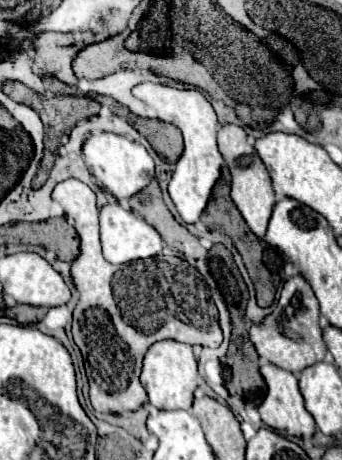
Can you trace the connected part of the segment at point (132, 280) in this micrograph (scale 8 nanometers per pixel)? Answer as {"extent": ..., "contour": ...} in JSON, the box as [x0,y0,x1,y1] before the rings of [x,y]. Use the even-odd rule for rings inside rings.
{"extent":[50,178,221,414],"contour":[[[69,178],[59,182],[53,188],[51,196],[56,210],[54,213],[58,214],[50,218],[65,219],[81,238],[81,254],[77,256],[77,262],[71,264],[71,278],[79,292],[79,302],[73,310],[73,340],[85,358],[91,404],[95,412],[109,414],[137,410],[147,402],[147,394],[139,384],[139,374],[143,356],[153,342],[173,338],[177,342],[211,348],[217,348],[221,344],[217,308],[211,302],[209,288],[203,276],[195,270],[195,286],[193,282],[189,286],[183,286],[181,304],[177,304],[157,260],[153,260],[153,264],[149,260],[141,262],[141,268],[137,268],[139,274],[133,274],[137,270],[115,266],[103,258],[95,192],[87,184]]]}

